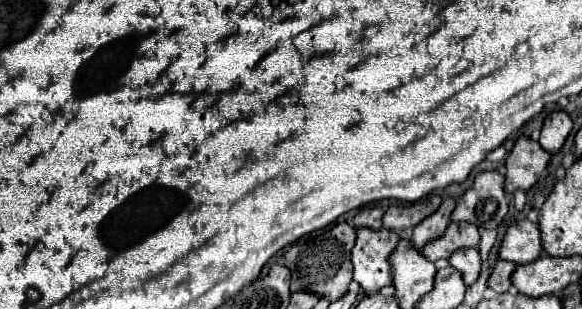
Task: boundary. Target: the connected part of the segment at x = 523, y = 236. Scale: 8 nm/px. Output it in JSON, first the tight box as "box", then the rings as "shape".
{"box":[499,219,543,265],"shape":[[[523,219],[507,229],[499,249],[499,259],[525,265],[535,261],[541,253],[543,253],[543,245],[541,245],[541,231],[537,223]]]}

